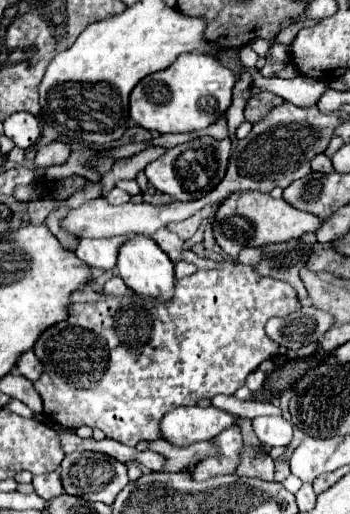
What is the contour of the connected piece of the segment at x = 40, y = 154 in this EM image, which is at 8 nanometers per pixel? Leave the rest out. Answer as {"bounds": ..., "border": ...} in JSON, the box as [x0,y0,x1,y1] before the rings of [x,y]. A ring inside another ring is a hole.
{"bounds":[36,142,72,168],"border":[[[52,142],[46,146],[40,146],[40,150],[36,152],[36,166],[38,168],[48,168],[48,166],[56,166],[56,164],[64,164],[72,154],[72,146],[70,144],[62,144],[62,142]]]}

